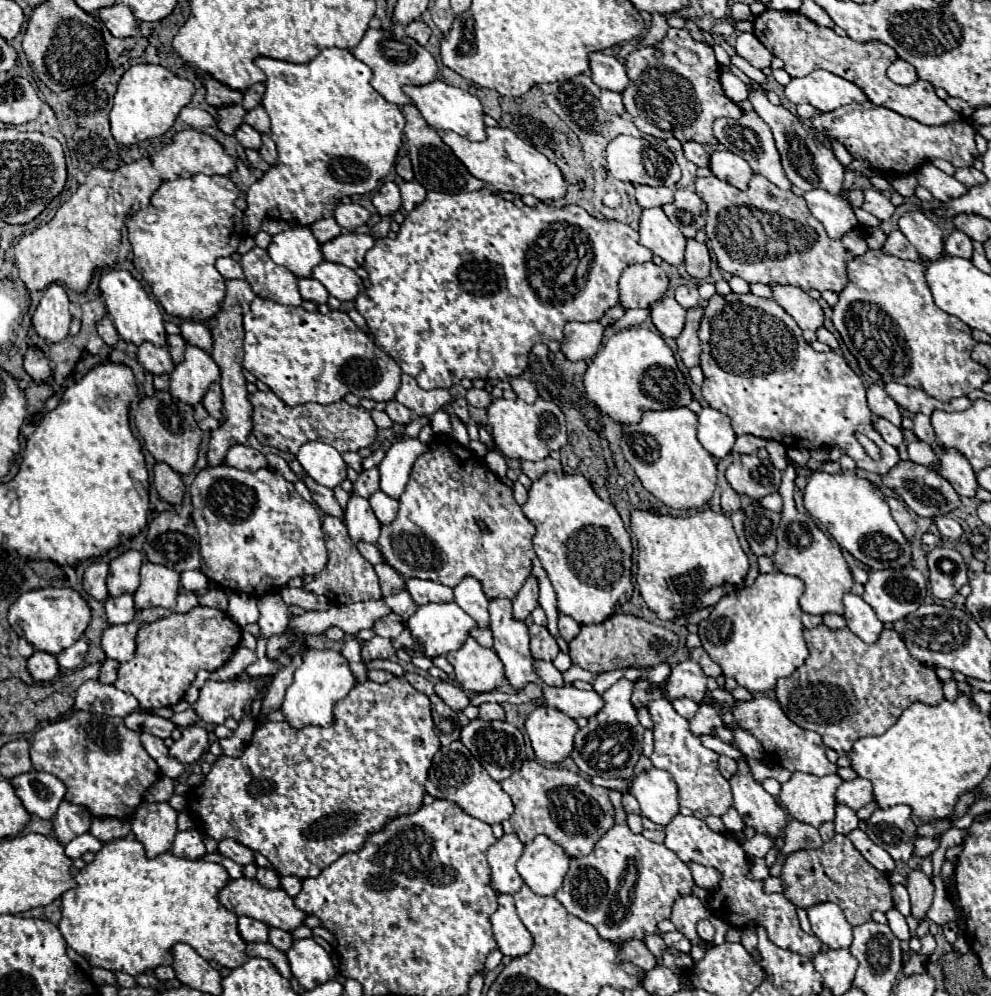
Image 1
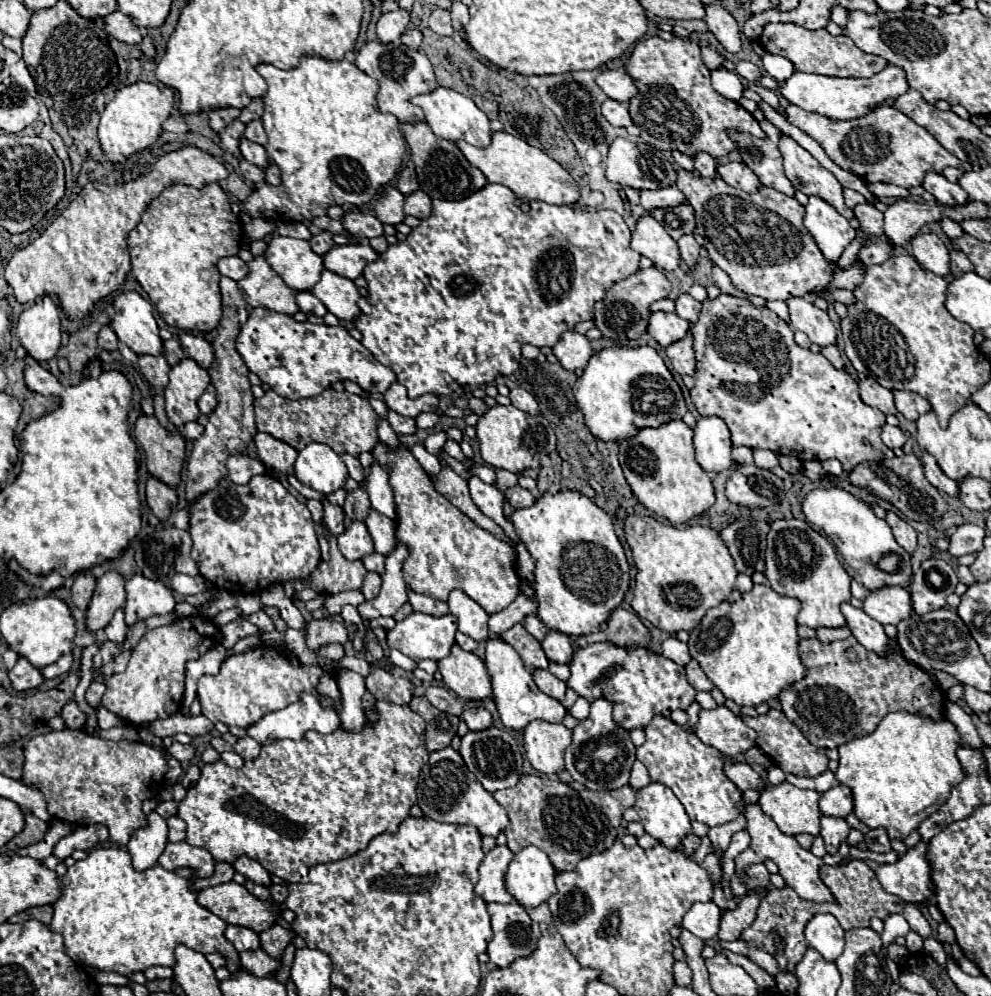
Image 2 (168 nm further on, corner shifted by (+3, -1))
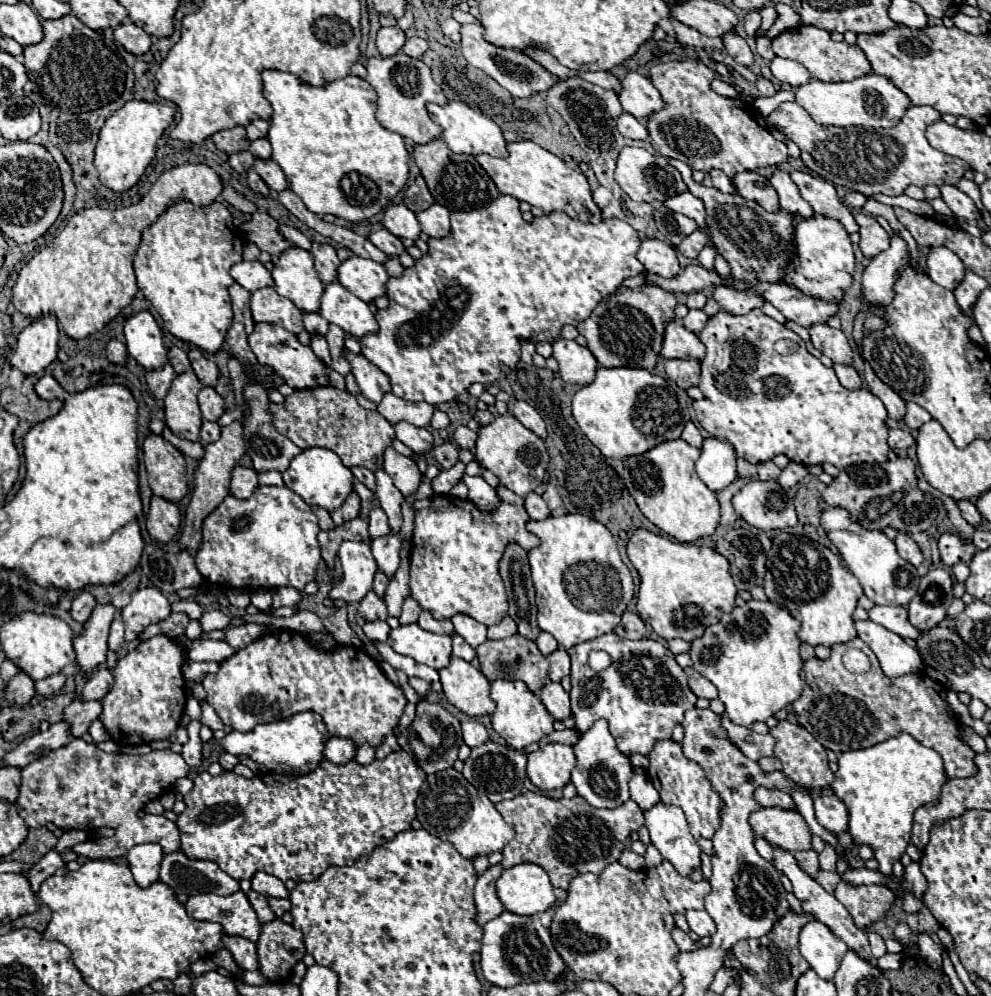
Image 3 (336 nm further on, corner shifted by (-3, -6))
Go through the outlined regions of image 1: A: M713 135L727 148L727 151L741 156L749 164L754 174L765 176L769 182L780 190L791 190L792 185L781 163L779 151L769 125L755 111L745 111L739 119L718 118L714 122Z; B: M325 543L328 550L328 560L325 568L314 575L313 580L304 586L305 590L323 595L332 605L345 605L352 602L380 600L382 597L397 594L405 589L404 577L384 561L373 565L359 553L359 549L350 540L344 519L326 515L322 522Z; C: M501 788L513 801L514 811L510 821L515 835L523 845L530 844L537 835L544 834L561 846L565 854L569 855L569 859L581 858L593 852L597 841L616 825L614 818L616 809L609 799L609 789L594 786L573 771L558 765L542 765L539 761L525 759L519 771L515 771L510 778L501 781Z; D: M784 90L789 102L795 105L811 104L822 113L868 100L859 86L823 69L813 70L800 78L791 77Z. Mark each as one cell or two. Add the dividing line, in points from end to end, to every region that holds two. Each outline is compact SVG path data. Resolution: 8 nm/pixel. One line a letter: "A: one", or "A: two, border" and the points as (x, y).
A: one
B: two, border (374, 565), (373, 569), (377, 576), (382, 596)
C: one
D: one

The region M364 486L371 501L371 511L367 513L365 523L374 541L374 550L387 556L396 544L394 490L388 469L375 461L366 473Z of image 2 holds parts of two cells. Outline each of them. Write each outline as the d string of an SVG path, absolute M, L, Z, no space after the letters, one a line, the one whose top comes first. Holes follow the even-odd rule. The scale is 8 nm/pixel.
M375 461L366 473L364 486L370 497L371 508L395 520L394 490L390 485L388 469Z
M371 508L371 511L369 511L367 517L365 517L365 523L374 541L374 550L384 556L390 554L396 544L395 520Z

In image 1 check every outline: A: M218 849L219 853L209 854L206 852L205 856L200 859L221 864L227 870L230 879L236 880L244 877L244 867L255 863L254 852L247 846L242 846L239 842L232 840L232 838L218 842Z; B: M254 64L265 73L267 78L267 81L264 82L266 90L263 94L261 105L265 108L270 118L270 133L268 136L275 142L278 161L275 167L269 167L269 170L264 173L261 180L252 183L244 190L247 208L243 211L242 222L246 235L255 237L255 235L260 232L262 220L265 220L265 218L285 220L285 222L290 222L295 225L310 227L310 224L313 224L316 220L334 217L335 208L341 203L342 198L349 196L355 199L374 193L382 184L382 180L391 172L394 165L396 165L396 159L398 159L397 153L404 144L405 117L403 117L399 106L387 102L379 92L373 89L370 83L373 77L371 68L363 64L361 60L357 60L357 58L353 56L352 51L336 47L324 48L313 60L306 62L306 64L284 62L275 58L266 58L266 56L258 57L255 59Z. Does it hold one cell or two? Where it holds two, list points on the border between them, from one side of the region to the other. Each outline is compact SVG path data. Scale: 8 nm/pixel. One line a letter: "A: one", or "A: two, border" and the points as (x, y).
A: two, border (219, 853), (232, 859), (244, 866)
B: one

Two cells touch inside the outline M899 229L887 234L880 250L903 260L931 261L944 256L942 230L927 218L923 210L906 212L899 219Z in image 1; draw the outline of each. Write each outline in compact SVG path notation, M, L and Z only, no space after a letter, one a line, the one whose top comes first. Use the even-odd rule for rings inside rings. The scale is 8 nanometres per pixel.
M923 210L906 212L899 219L899 231L919 252L923 262L939 260L944 256L944 239L942 230L927 218Z
M893 230L886 235L887 239L880 250L883 254L897 256L903 260L923 261L919 252L915 250L913 245L905 238L904 234L899 230Z

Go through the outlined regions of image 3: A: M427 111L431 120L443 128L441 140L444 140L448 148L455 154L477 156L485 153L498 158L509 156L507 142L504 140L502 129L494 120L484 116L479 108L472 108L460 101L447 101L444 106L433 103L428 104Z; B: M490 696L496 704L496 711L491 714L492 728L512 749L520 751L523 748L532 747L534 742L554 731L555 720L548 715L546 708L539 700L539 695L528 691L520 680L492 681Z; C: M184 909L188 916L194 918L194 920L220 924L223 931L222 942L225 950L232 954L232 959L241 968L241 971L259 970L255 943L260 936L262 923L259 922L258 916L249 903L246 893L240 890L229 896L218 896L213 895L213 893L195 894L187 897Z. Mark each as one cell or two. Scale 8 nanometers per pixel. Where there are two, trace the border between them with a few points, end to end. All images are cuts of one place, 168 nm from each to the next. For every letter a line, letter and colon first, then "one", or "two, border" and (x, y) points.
A: one
B: one
C: two, border (223, 934), (239, 935), (254, 943)

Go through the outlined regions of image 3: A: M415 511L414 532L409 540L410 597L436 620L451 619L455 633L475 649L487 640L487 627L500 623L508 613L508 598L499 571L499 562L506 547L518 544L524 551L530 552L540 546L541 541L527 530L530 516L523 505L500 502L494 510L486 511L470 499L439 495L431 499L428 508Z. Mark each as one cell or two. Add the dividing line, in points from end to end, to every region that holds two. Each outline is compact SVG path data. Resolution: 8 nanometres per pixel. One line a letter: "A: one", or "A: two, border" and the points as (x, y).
A: two, border (450, 618), (456, 613), (463, 613), (487, 626)

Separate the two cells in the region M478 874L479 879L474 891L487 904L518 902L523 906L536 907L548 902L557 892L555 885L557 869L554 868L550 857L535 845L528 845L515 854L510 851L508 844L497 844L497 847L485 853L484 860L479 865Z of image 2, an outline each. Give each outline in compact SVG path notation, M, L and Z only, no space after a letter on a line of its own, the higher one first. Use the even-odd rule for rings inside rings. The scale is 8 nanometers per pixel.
M497 844L497 847L485 853L478 868L479 879L474 891L487 904L515 902L514 896L506 888L506 871L514 855L508 844Z
M528 845L510 860L506 871L506 888L518 904L536 907L548 902L557 892L556 875L557 869L550 857L535 845Z

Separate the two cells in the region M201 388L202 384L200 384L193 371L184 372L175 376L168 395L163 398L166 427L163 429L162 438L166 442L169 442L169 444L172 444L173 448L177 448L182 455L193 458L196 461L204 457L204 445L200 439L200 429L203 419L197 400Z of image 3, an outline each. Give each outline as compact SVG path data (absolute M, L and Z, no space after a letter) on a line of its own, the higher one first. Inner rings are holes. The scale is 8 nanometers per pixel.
M193 371L184 372L175 376L168 395L163 398L165 426L180 439L201 443L203 419L197 400L201 388Z
M164 427L161 436L166 442L172 444L173 448L177 448L185 457L193 458L196 461L204 457L204 445L202 443L180 439L180 437L174 435L168 427Z

